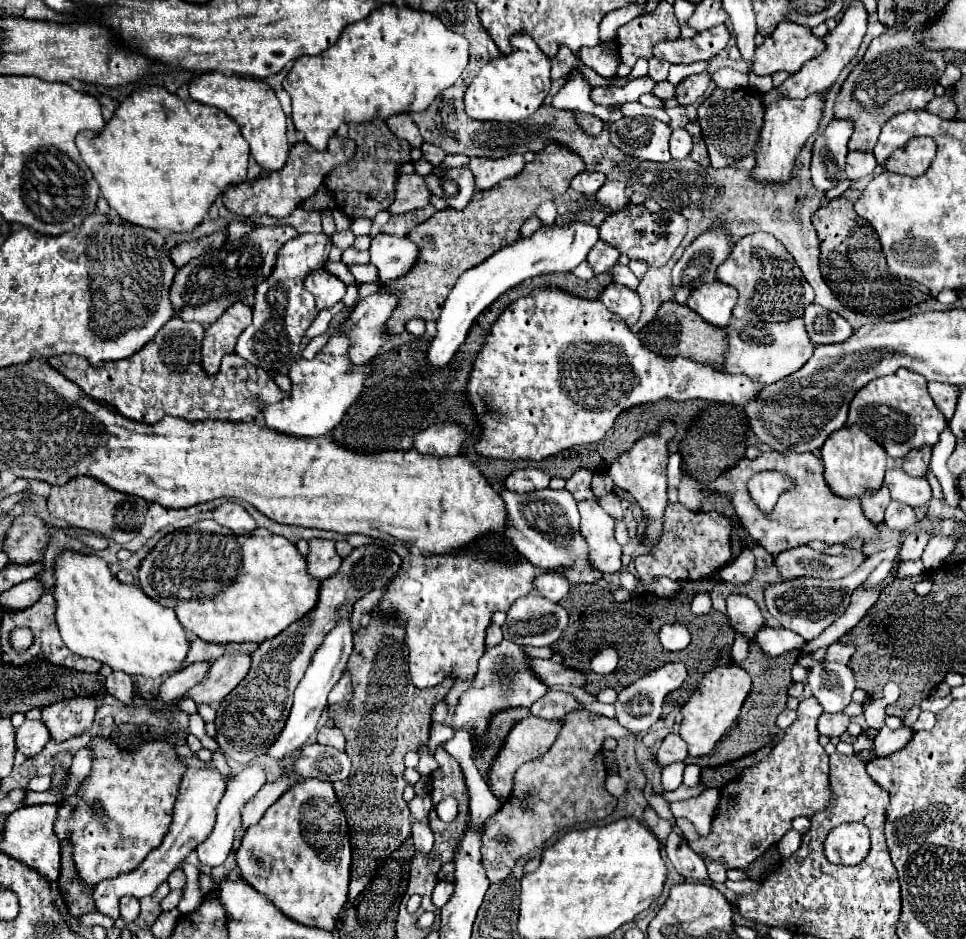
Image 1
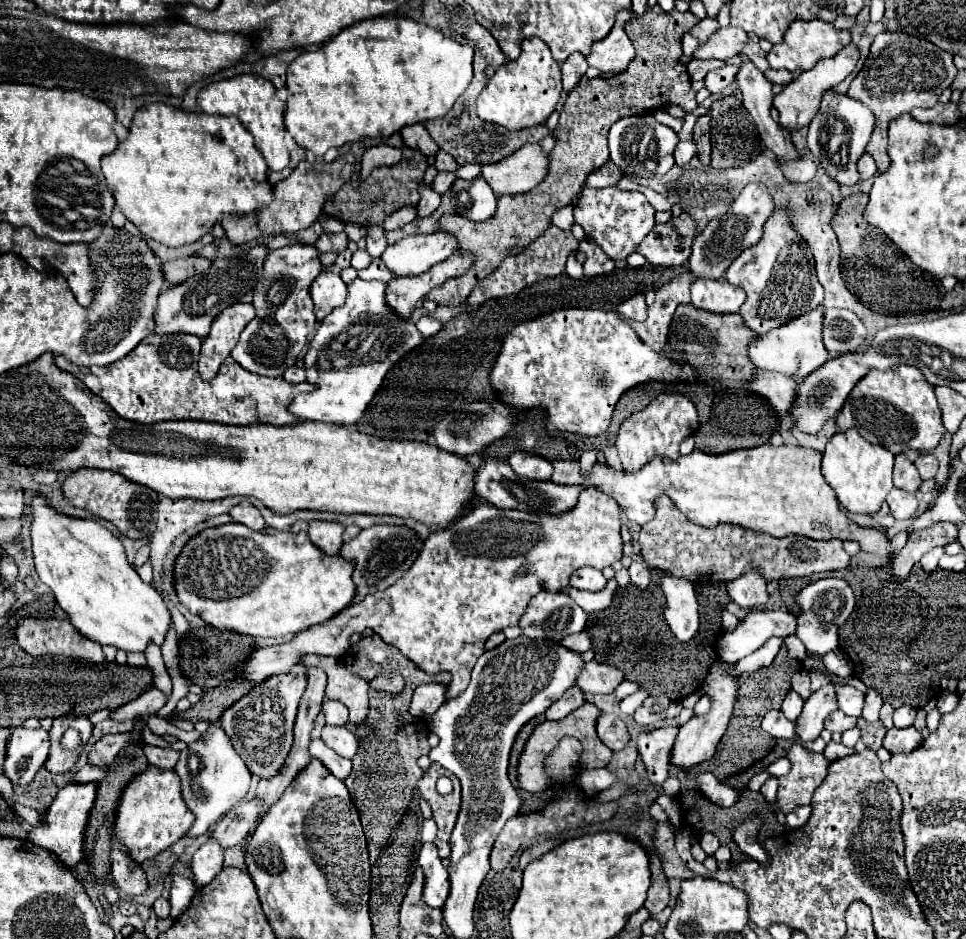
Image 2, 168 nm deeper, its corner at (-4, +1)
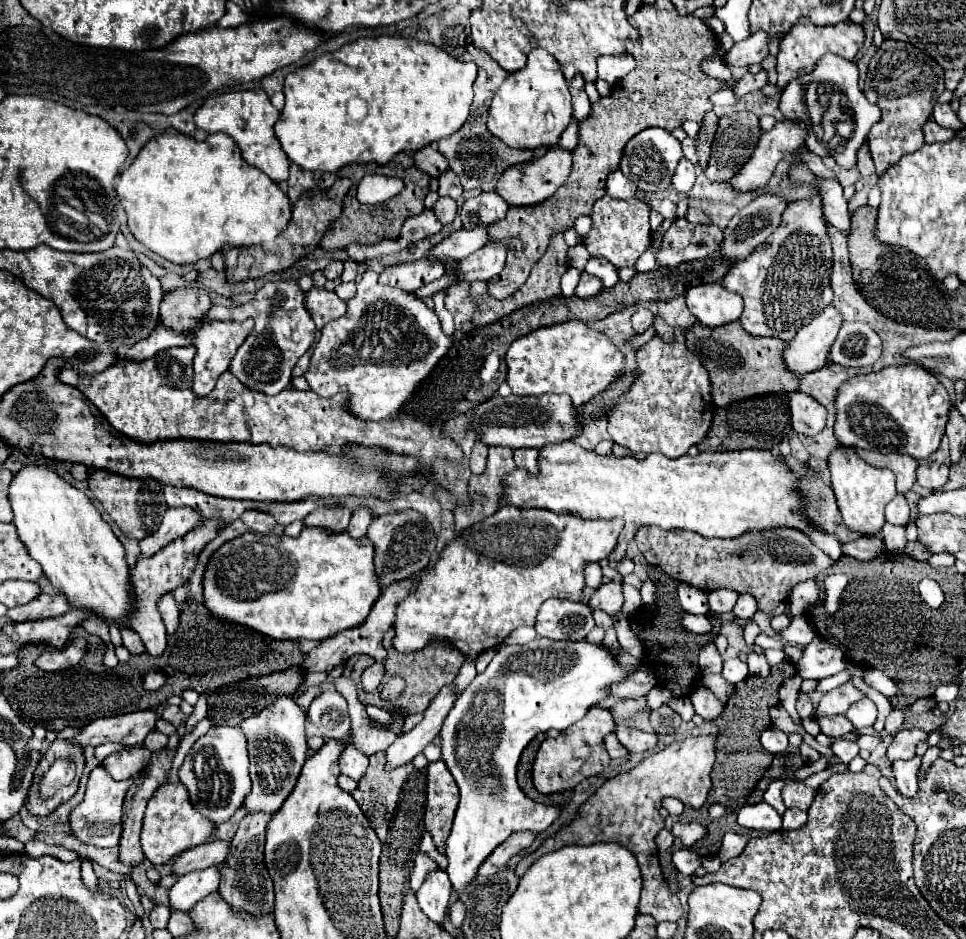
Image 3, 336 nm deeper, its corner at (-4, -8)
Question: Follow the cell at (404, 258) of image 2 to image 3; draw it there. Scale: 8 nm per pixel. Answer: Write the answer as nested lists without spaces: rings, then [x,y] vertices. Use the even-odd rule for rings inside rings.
[[[478,226],[478,228],[472,228],[472,230],[456,230],[452,232],[450,236],[446,236],[440,244],[432,246],[428,256],[430,260],[438,260],[442,262],[444,258],[452,258],[452,260],[462,260],[466,256],[470,256],[472,252],[480,250],[484,244],[486,244],[486,228],[484,226]]]

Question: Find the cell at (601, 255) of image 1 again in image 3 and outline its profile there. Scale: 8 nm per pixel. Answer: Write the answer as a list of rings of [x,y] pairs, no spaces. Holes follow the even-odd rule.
[[[582,272],[582,278],[580,278],[580,284],[576,288],[576,296],[580,298],[590,298],[594,294],[598,294],[602,290],[602,280],[592,276],[592,274],[586,274]]]

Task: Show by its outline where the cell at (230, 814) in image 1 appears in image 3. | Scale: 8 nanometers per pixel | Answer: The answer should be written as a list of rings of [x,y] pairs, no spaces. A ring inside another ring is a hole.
[[[216,866],[194,870],[170,888],[170,908],[188,912],[198,900],[216,892],[220,884],[220,870]]]

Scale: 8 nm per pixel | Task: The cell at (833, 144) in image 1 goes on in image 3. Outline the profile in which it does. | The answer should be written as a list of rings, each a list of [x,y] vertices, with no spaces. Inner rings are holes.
[[[824,56],[824,60],[820,60],[816,64],[816,68],[802,76],[792,80],[782,96],[780,96],[780,112],[792,112],[788,104],[798,104],[794,106],[794,118],[800,118],[808,124],[808,138],[806,138],[806,148],[814,154],[818,154],[820,158],[824,156],[832,156],[836,160],[836,164],[840,168],[854,168],[856,166],[856,154],[860,150],[860,146],[866,142],[866,136],[870,132],[870,128],[880,122],[880,110],[878,106],[870,104],[862,90],[854,84],[854,82],[842,82],[844,76],[858,76],[858,68],[854,62],[848,62],[844,58],[838,56]],[[832,76],[832,78],[826,78]],[[838,136],[838,152],[840,154],[830,154],[828,146],[836,144],[832,142],[832,138]],[[852,140],[860,140],[860,142],[852,142]]]

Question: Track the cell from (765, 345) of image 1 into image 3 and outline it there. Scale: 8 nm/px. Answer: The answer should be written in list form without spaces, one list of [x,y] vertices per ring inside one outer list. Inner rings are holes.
[[[826,306],[808,326],[800,328],[796,338],[784,348],[784,364],[798,378],[822,370],[828,364],[830,346],[840,330],[842,316],[834,306]]]

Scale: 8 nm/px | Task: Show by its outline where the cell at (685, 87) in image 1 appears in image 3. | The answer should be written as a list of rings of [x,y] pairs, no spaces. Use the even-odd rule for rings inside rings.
[[[762,70],[762,72],[758,72],[758,74],[744,74],[736,84],[734,84],[734,88],[732,88],[732,92],[736,94],[736,96],[744,96],[744,94],[748,94],[748,92],[752,92],[752,90],[760,90],[762,86],[766,86],[766,72]]]

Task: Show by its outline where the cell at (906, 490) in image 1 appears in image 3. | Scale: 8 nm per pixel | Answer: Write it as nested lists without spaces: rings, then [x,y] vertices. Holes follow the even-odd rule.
[[[858,450],[858,454],[876,468],[890,468],[896,474],[896,490],[898,494],[906,494],[916,482],[916,466],[918,462],[906,454],[880,454]]]

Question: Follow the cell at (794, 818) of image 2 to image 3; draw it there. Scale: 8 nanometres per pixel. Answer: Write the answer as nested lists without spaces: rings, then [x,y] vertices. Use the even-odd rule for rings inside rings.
[[[790,808],[784,812],[782,816],[782,830],[798,830],[800,826],[804,826],[808,822],[806,812],[798,810],[798,808]]]

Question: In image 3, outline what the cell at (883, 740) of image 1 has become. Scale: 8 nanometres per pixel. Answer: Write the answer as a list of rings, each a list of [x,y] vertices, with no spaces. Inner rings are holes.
[[[900,730],[900,732],[894,736],[892,744],[888,746],[888,758],[890,758],[890,760],[898,760],[898,758],[910,760],[910,758],[914,758],[914,754],[916,754],[916,744],[918,744],[920,740],[924,740],[926,736],[928,736],[928,734],[922,730]]]

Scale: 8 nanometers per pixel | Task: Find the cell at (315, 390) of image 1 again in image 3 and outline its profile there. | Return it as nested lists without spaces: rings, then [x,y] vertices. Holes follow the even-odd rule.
[[[366,270],[362,280],[358,282],[358,292],[348,302],[348,310],[342,318],[328,322],[322,328],[320,340],[312,348],[310,366],[306,370],[306,380],[310,390],[318,396],[334,396],[344,392],[350,394],[346,402],[346,410],[364,420],[384,420],[404,408],[414,390],[420,386],[424,378],[434,370],[438,360],[448,352],[454,338],[446,336],[440,328],[438,316],[430,310],[422,300],[414,298],[408,292],[400,292],[390,286],[378,284],[378,274],[374,270]]]

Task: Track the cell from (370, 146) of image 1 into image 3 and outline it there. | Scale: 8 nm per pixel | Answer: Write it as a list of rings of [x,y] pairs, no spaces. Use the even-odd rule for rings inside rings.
[[[400,152],[396,154],[390,164],[386,166],[378,166],[376,162],[368,162],[368,164],[352,164],[348,168],[348,174],[352,178],[352,188],[356,186],[356,182],[364,176],[364,174],[386,174],[386,176],[398,176],[404,180],[404,190],[394,196],[392,200],[388,200],[386,204],[376,204],[376,206],[364,206],[356,200],[356,194],[350,192],[344,196],[344,208],[342,208],[342,214],[340,218],[336,218],[328,230],[324,232],[322,236],[322,242],[320,246],[326,248],[326,250],[338,250],[338,248],[344,248],[352,242],[358,242],[358,244],[376,244],[384,238],[396,238],[400,234],[400,228],[404,224],[404,220],[408,216],[414,216],[414,214],[422,214],[424,212],[424,196],[428,194],[428,180],[430,176],[424,174],[422,170],[418,170],[412,162],[412,158],[406,154],[406,152]]]

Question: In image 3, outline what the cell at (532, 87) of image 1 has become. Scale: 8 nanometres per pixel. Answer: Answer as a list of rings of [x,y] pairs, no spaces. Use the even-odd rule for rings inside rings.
[[[536,48],[528,54],[528,62],[522,70],[508,74],[500,84],[494,100],[490,104],[488,130],[500,138],[510,148],[530,148],[540,146],[552,148],[558,142],[558,136],[572,120],[572,104],[568,82],[560,70],[560,64],[542,48]]]

